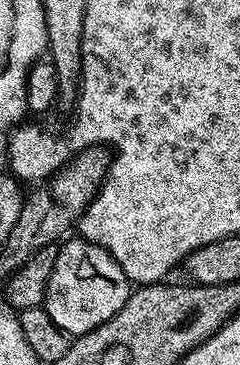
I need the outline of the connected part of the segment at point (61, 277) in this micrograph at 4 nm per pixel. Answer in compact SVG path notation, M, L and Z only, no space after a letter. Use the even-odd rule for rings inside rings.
M73 236L60 243L47 280L43 308L63 333L78 336L111 320L127 304L130 293L129 277L112 256L86 238Z

